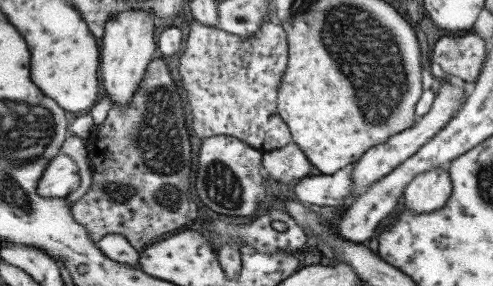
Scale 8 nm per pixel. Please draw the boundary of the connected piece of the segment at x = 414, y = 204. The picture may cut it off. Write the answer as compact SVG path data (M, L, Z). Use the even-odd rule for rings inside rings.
M440 166L417 174L403 190L400 207L411 213L422 214L439 210L451 192L447 166Z

